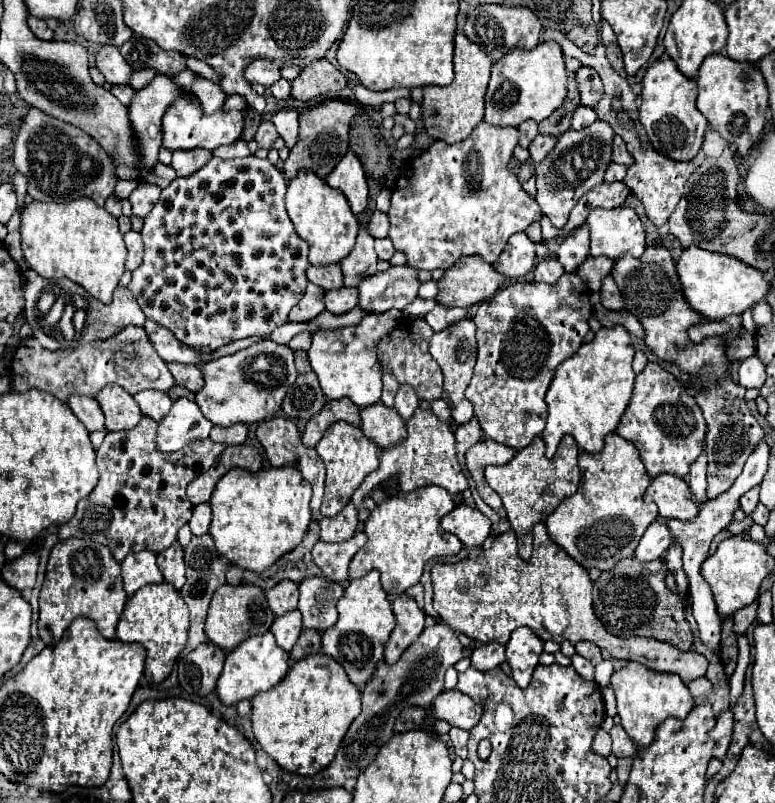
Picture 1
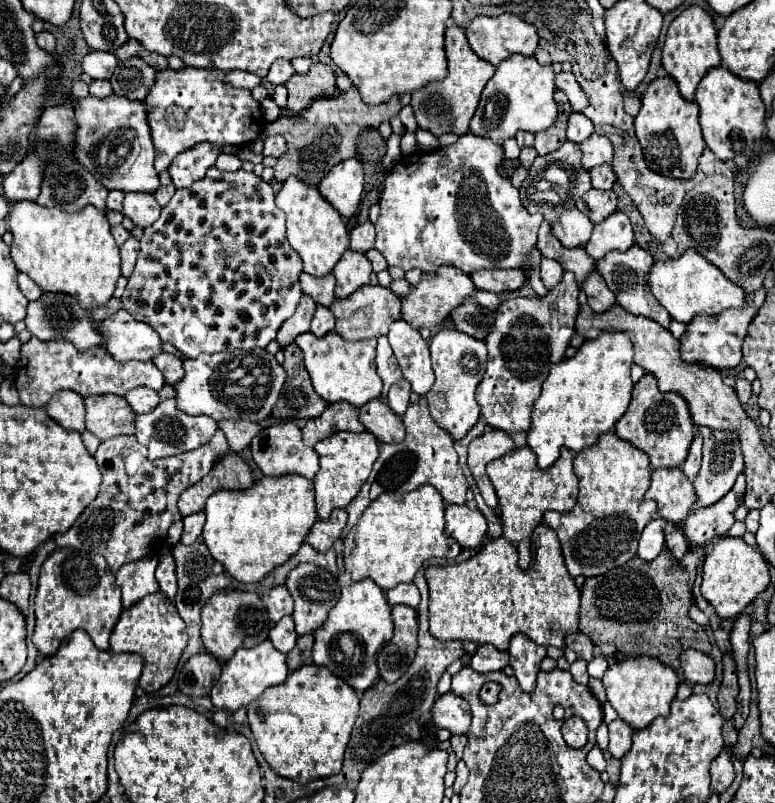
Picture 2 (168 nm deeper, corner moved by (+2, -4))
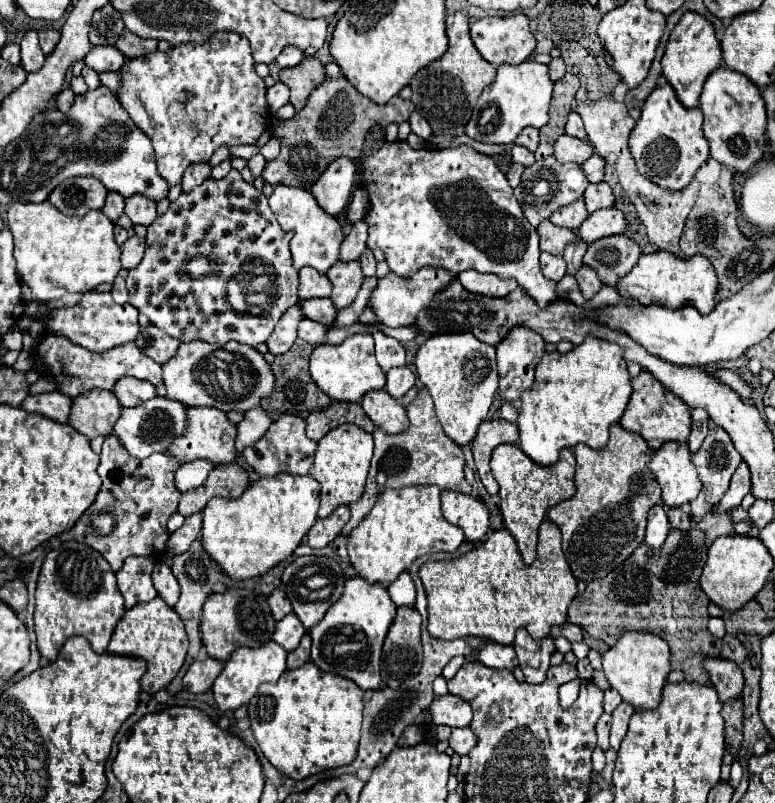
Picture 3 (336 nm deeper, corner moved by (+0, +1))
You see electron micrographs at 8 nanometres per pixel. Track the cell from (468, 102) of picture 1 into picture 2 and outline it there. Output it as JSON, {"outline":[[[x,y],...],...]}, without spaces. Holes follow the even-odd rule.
{"outline":[[[451,26],[445,30],[445,52],[449,60],[449,72],[443,80],[435,80],[425,84],[423,88],[415,90],[411,96],[411,108],[415,110],[415,118],[419,128],[441,136],[447,132],[453,132],[457,136],[463,136],[469,132],[469,122],[475,114],[475,108],[479,104],[481,90],[489,82],[489,78],[495,74],[495,66],[489,66],[487,62],[481,62],[477,54],[473,54],[465,30],[461,26]]]}

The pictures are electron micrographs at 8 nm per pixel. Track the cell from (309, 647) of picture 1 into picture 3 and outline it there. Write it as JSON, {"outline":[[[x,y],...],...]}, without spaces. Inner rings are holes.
{"outline":[[[307,633],[303,637],[303,641],[299,643],[299,647],[287,655],[287,669],[297,669],[303,663],[307,663],[309,661],[309,649],[311,649],[311,635]]]}

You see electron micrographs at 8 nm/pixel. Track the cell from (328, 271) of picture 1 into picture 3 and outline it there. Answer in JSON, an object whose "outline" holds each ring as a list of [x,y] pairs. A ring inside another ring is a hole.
{"outline":[[[311,267],[299,269],[299,297],[313,299],[313,297],[329,297],[331,295],[331,281],[325,275],[317,273]]]}

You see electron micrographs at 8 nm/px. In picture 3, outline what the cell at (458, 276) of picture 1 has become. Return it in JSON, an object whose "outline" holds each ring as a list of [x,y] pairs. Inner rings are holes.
{"outline":[[[429,267],[419,269],[417,273],[413,273],[409,277],[399,277],[395,273],[389,273],[387,277],[379,279],[379,285],[375,287],[375,291],[369,297],[369,303],[373,305],[379,323],[383,321],[383,325],[387,325],[387,327],[413,325],[415,315],[419,315],[423,309],[427,309],[427,305],[435,299],[435,293],[441,293],[453,279],[457,279],[457,275],[451,275],[445,269],[429,269]]]}

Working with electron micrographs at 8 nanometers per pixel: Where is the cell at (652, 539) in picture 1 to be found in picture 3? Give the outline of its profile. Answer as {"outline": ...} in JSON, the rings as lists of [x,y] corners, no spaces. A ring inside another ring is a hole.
{"outline":[[[655,505],[649,511],[649,519],[647,519],[647,533],[645,533],[645,543],[651,549],[659,549],[665,543],[665,537],[669,533],[669,521],[667,521],[667,513],[663,509],[663,505]]]}

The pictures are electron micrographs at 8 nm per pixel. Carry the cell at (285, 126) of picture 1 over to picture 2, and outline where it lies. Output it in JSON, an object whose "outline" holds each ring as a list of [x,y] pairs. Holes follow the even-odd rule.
{"outline":[[[271,136],[265,140],[265,150],[263,156],[273,156],[279,158],[285,152],[285,140],[281,136]]]}

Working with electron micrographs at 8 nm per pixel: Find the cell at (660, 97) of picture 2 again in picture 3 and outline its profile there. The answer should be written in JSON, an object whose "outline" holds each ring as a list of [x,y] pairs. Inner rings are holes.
{"outline":[[[669,83],[655,87],[647,97],[641,117],[635,123],[629,139],[631,155],[637,163],[639,173],[665,189],[685,189],[691,183],[695,171],[709,157],[709,145],[703,137],[701,125],[703,113],[699,107],[687,109],[681,101],[677,101],[677,95]]]}

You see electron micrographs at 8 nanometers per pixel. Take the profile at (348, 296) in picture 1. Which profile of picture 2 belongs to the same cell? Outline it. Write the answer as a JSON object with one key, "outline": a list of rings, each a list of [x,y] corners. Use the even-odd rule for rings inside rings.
{"outline":[[[317,306],[309,332],[315,334],[317,338],[321,338],[321,336],[329,334],[331,330],[333,330],[333,314],[329,314],[329,308],[325,308],[325,306]]]}

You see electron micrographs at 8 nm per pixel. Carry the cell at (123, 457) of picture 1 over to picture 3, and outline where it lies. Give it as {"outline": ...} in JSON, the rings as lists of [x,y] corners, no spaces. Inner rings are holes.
{"outline":[[[109,435],[103,443],[101,465],[97,469],[97,473],[103,479],[97,499],[83,513],[83,517],[79,517],[73,529],[61,533],[61,539],[75,539],[79,543],[93,547],[109,561],[113,571],[119,571],[123,561],[131,555],[161,557],[169,537],[167,519],[177,513],[177,503],[181,497],[181,491],[175,489],[175,469],[179,469],[179,465],[181,461],[175,461],[175,457],[167,457],[165,453],[155,453],[147,459],[131,457],[127,449],[123,449],[119,437]],[[101,513],[113,515],[113,529],[109,535],[99,535],[99,531],[93,527],[93,521]]]}

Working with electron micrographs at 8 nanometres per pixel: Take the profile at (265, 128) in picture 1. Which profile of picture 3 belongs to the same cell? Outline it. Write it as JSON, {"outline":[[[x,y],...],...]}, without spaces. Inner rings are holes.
{"outline":[[[237,145],[237,147],[231,147],[231,155],[233,157],[249,159],[249,157],[253,157],[257,153],[259,153],[259,147],[257,145]]]}

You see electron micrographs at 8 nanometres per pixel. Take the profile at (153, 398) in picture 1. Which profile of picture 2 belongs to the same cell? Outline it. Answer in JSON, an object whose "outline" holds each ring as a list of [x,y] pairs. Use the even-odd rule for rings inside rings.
{"outline":[[[133,388],[125,394],[125,400],[129,402],[129,406],[137,412],[137,414],[145,414],[149,410],[153,410],[159,404],[159,396],[155,390],[149,388]]]}

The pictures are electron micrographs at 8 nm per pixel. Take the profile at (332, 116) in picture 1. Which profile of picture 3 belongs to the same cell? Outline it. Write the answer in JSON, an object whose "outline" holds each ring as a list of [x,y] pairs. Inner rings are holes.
{"outline":[[[345,77],[325,79],[325,83],[311,91],[305,107],[297,111],[295,117],[285,121],[273,119],[269,133],[281,139],[281,153],[277,159],[267,163],[261,175],[271,185],[311,189],[335,157],[347,155],[355,161],[361,157],[365,135],[373,125],[403,123],[409,119],[413,109],[415,107],[411,105],[411,101],[405,101],[399,95],[391,97],[391,101],[385,105],[377,105],[371,99],[363,97]]]}

